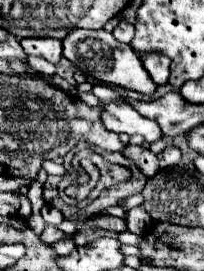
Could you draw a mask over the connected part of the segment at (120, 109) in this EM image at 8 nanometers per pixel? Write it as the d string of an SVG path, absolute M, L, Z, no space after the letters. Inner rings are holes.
M107 103L101 105L101 121L109 131L127 133L127 135L143 135L147 143L153 143L161 137L161 129L151 119L137 113L129 103Z

